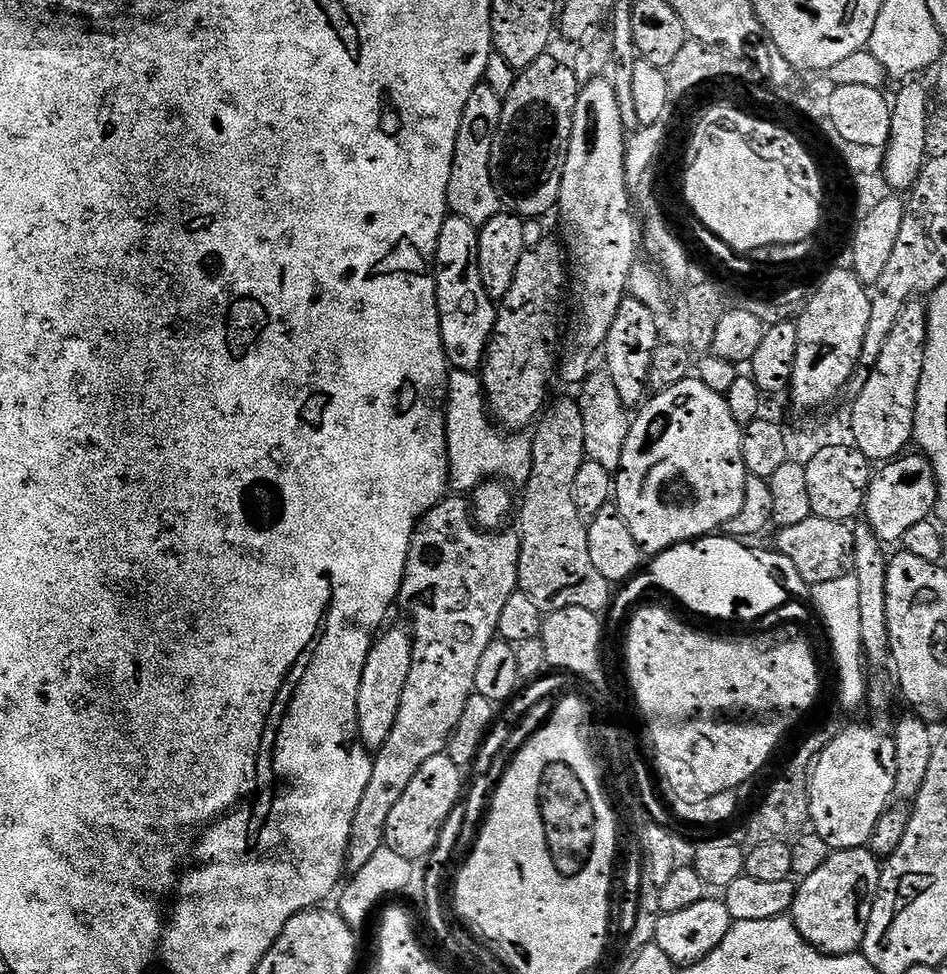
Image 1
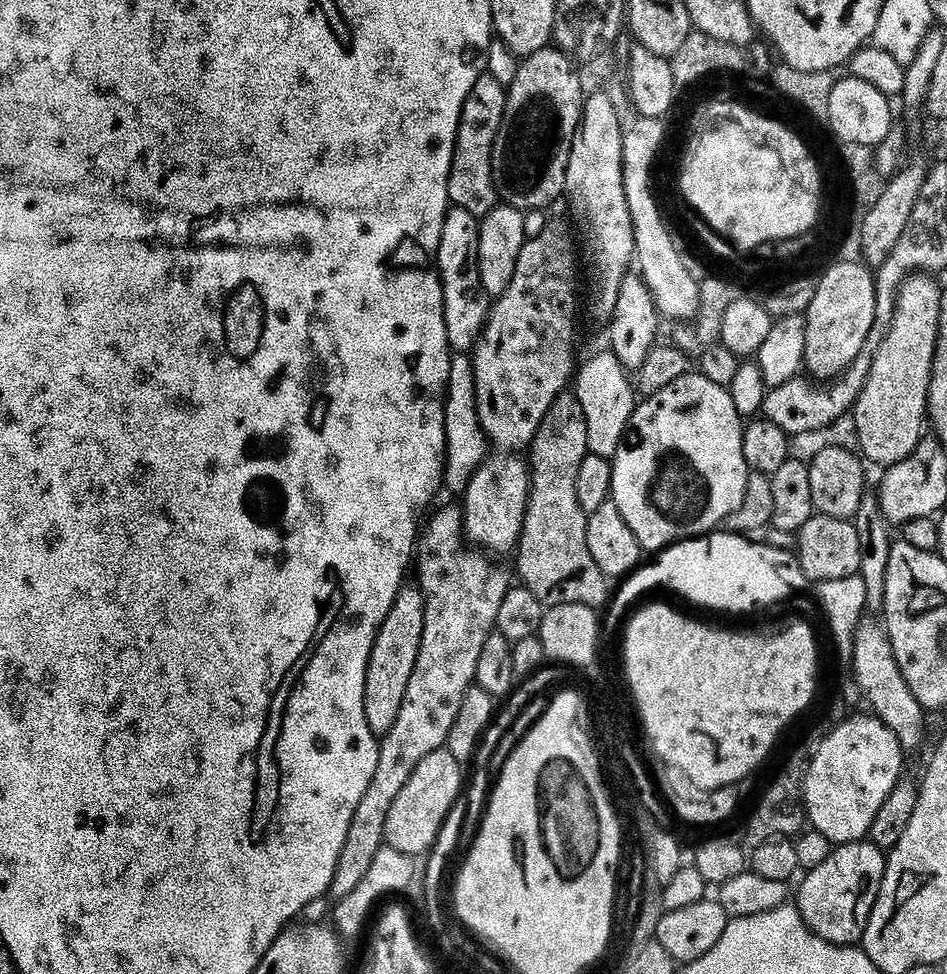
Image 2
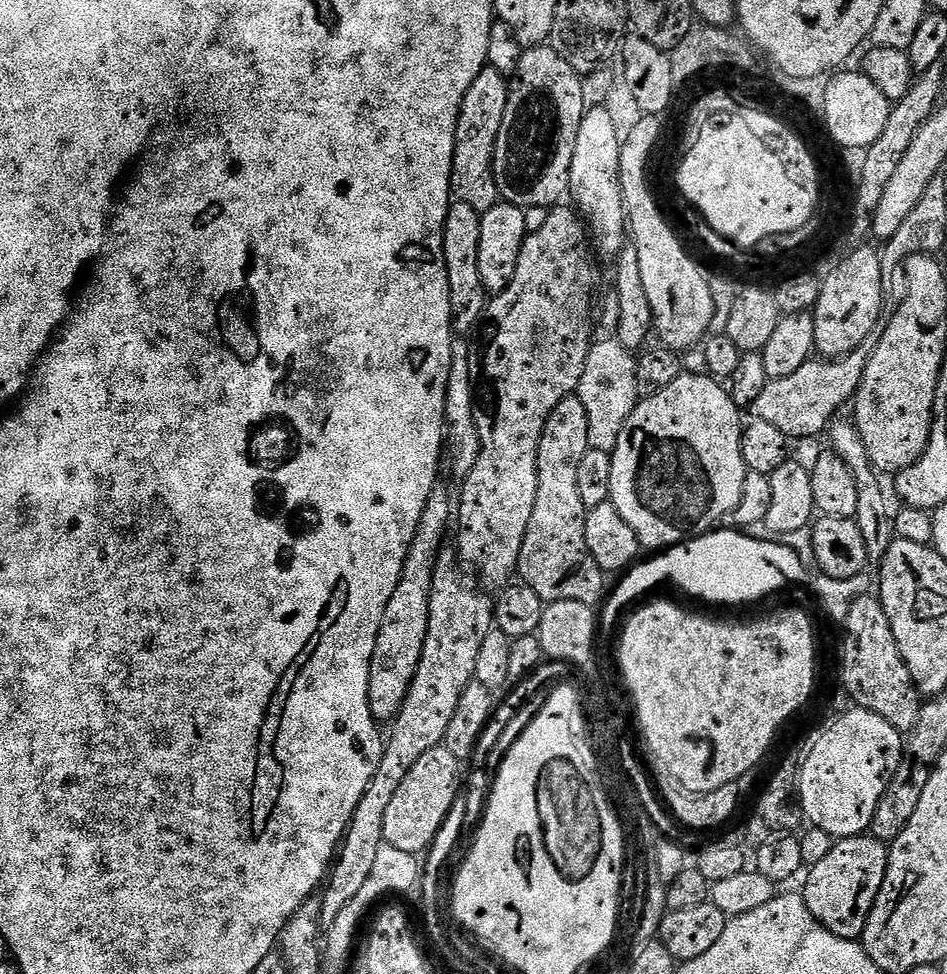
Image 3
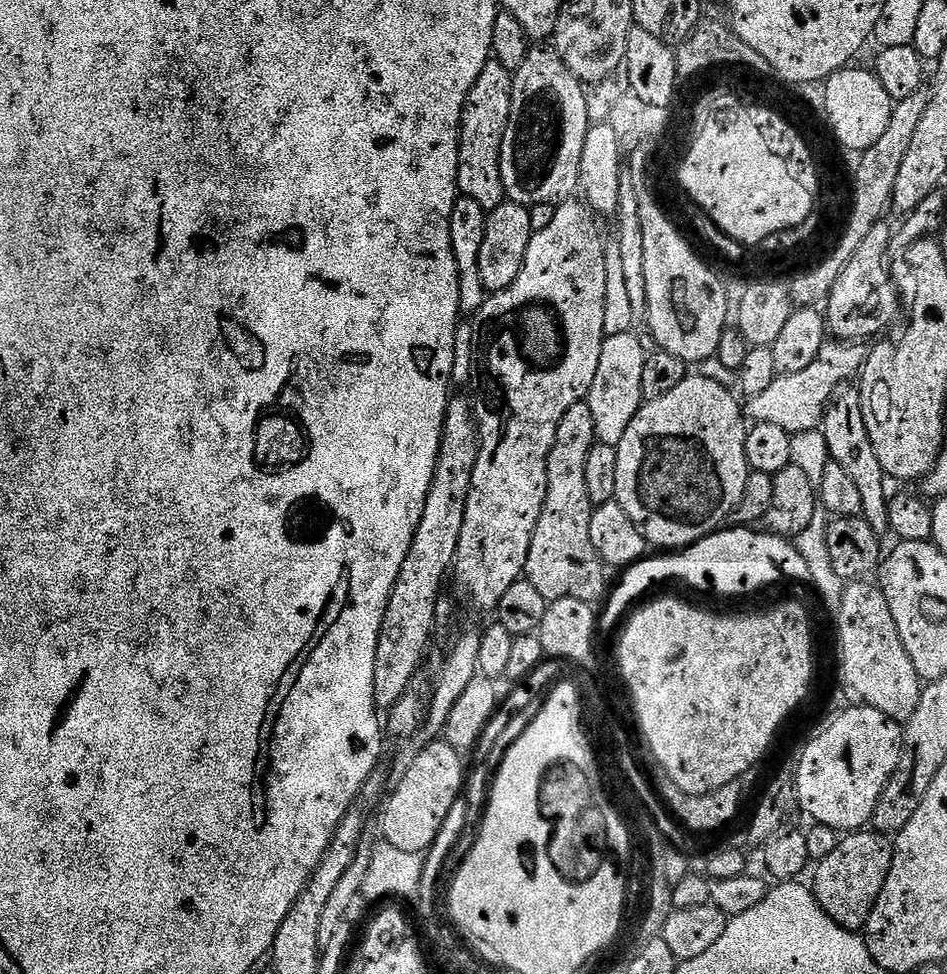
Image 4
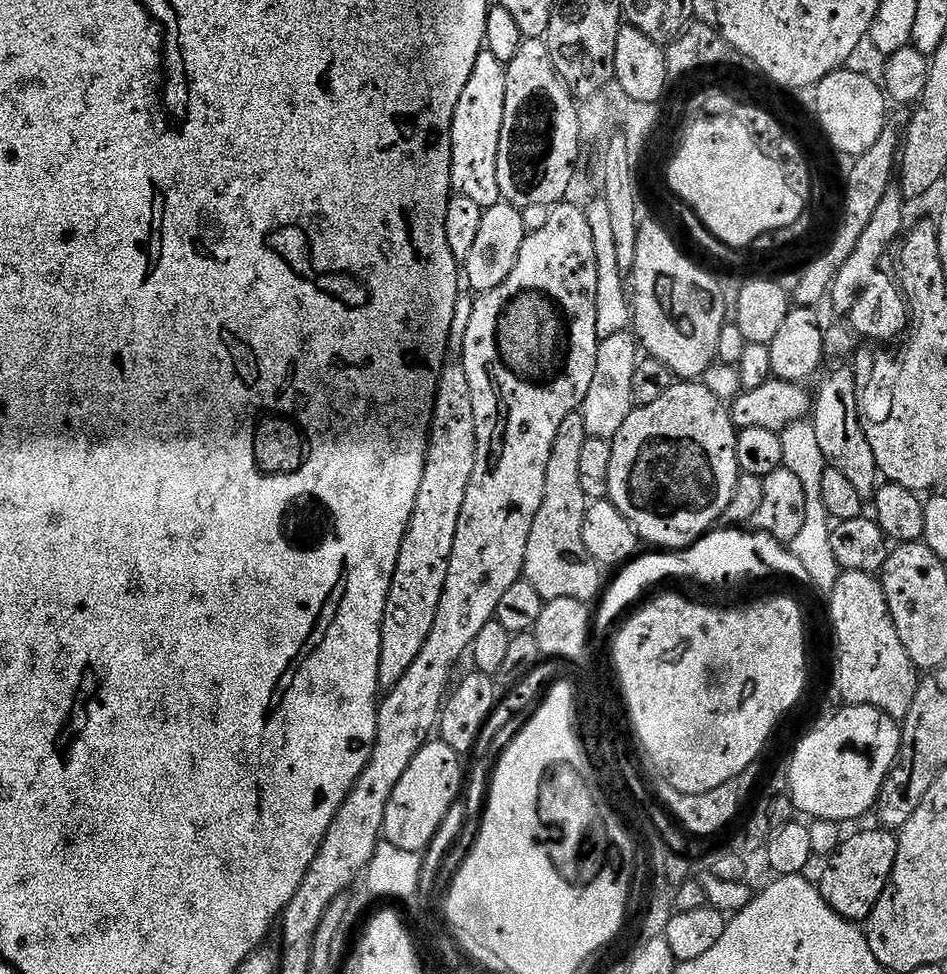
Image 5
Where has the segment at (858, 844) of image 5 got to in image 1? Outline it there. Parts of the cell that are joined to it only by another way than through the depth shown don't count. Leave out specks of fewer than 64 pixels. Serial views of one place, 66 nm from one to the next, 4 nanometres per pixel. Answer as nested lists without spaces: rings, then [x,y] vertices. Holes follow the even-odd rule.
[[[867,847],[854,850],[833,851],[822,862],[822,867],[814,870],[814,874],[803,877],[799,881],[800,889],[792,900],[790,919],[802,934],[802,938],[820,952],[829,954],[856,954],[864,947],[866,926],[870,922],[870,910],[874,906],[874,898],[878,894],[881,861],[869,852]]]

